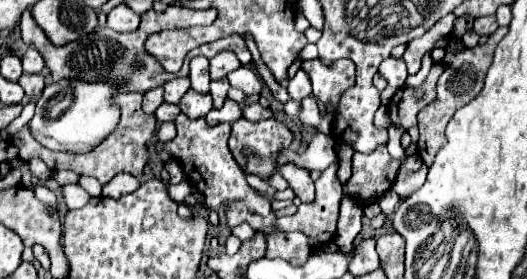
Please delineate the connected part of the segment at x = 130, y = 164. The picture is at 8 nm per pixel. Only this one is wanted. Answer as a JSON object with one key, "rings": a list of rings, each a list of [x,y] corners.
{"rings":[[[123,92],[117,96],[117,104],[121,106],[121,122],[117,130],[103,140],[97,148],[93,148],[87,154],[67,154],[67,152],[53,152],[43,148],[37,140],[33,140],[27,124],[17,132],[17,150],[19,150],[19,160],[29,162],[33,158],[41,158],[51,170],[73,170],[79,176],[93,176],[101,184],[107,184],[115,174],[127,172],[133,176],[141,176],[145,164],[147,164],[147,142],[155,136],[157,130],[157,118],[153,114],[145,114],[141,110],[141,100],[143,94],[139,92]]]}

